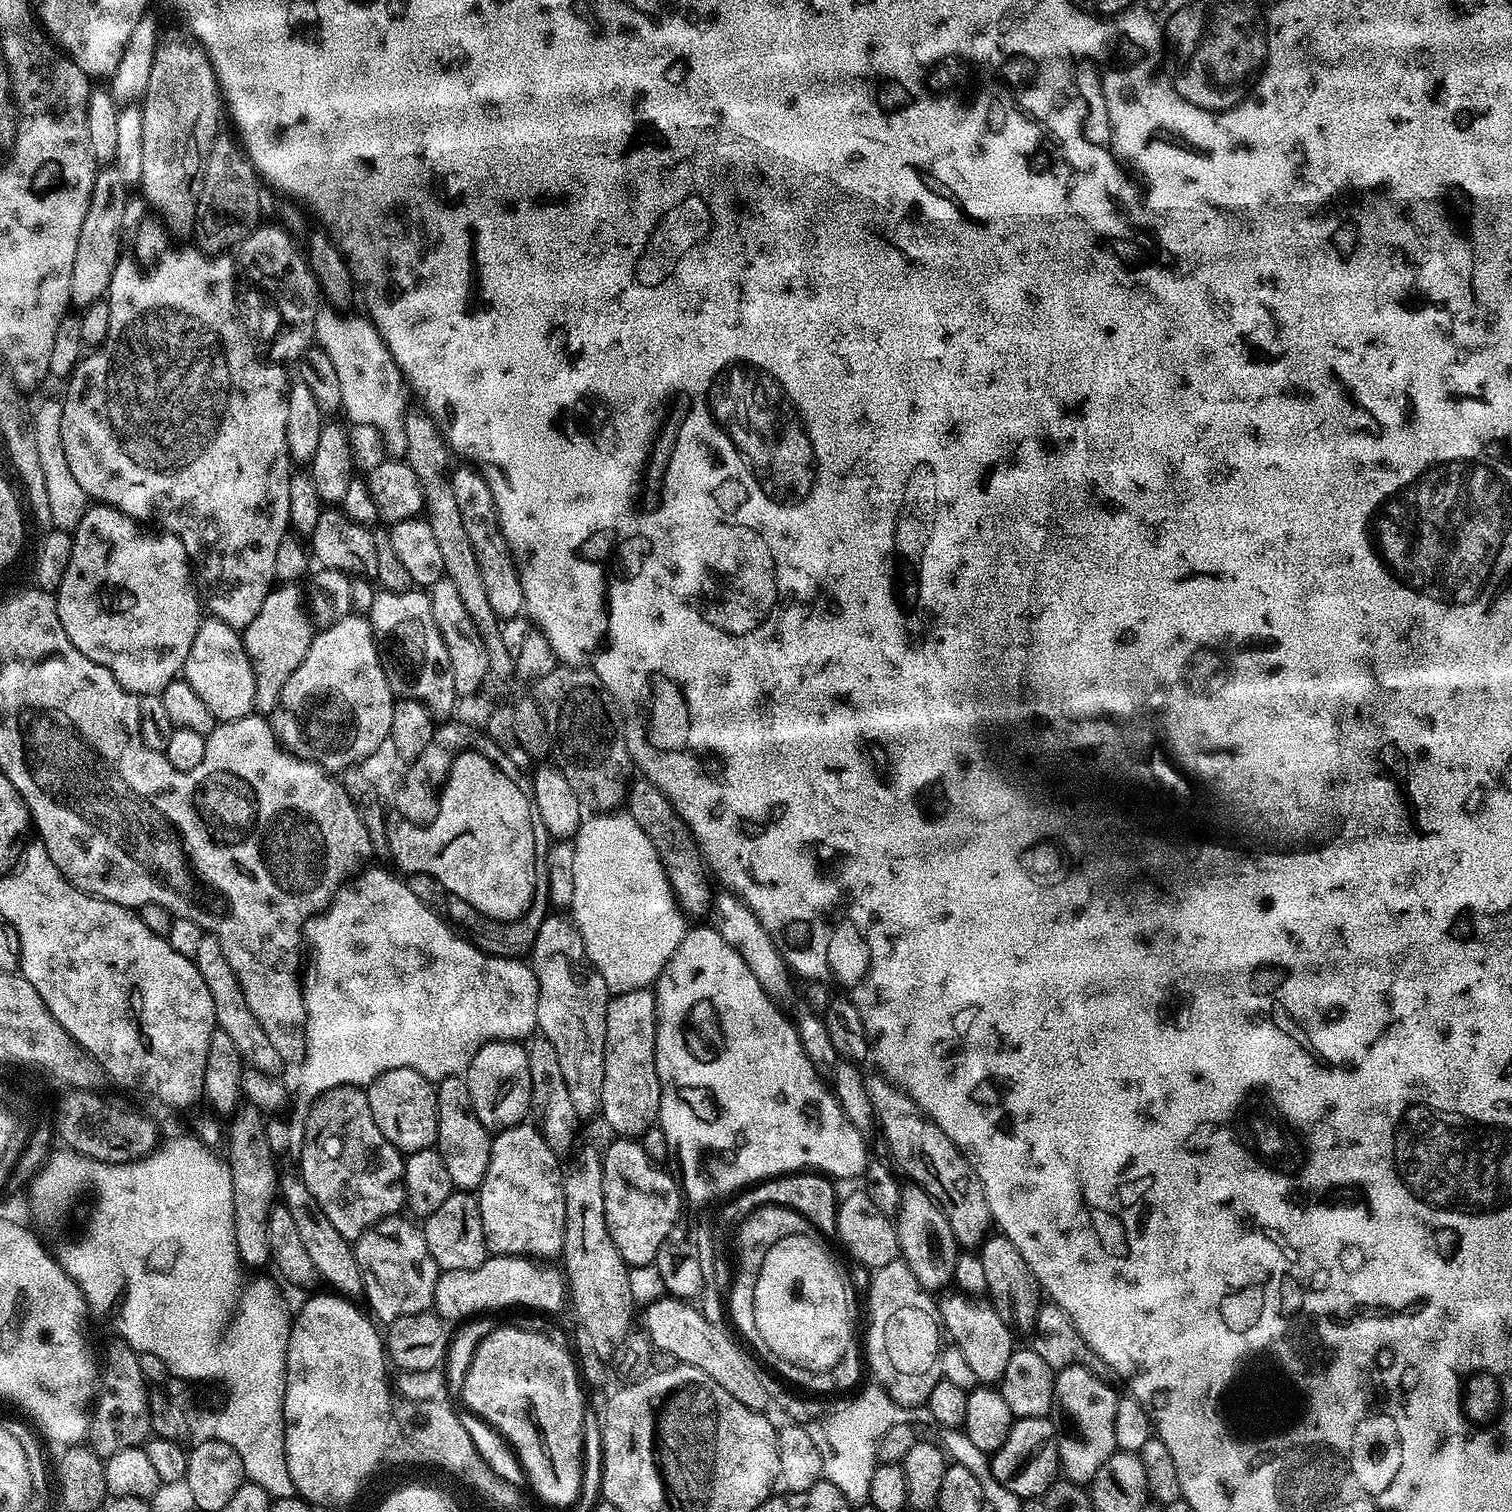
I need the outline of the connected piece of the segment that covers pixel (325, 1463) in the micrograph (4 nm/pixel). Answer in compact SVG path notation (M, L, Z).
M328 1294L332 1296L312 1296L304 1305L300 1308L300 1313L296 1316L296 1321L292 1324L292 1329L290 1327L287 1329L288 1335L288 1351L284 1354L284 1449L286 1450L286 1466L290 1470L290 1478L294 1482L297 1493L308 1504L312 1506L318 1506L318 1504L346 1504L346 1506L351 1505L357 1493L357 1485L360 1484L361 1477L364 1477L365 1473L368 1472L369 1468L372 1468L374 1463L376 1463L376 1457L380 1455L381 1444L384 1443L384 1419L387 1415L387 1396L385 1396L383 1375L390 1370L389 1365L386 1363L386 1344L380 1336L376 1333L377 1325L374 1323L373 1317L369 1315L363 1307L355 1308L353 1301L349 1297L343 1296L341 1294Z

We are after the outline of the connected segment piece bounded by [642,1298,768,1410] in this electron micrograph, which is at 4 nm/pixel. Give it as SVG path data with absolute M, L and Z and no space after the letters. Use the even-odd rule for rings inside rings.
M661 1298L653 1300L644 1312L645 1324L643 1331L652 1342L653 1349L674 1354L677 1362L689 1364L702 1374L710 1374L722 1390L734 1394L747 1408L757 1410L767 1409L768 1392L760 1381L758 1373L752 1369L750 1361L744 1357L744 1352L723 1332L724 1328L711 1324L700 1313L699 1307L690 1305L680 1298Z

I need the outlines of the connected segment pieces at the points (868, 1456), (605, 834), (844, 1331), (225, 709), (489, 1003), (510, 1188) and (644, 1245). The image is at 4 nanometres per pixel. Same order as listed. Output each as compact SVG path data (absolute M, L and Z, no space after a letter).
M870 1384L856 1398L830 1414L806 1420L804 1429L822 1457L823 1479L836 1486L849 1504L867 1503L873 1470L878 1463L878 1445L886 1432L903 1421L904 1412L884 1388Z
M592 814L581 823L574 837L574 898L570 909L586 954L612 994L655 985L690 927L650 838L630 815L620 815Z
M791 1236L774 1242L774 1246L770 1246L766 1254L766 1262L762 1262L758 1286L754 1286L752 1303L754 1306L752 1323L756 1325L764 1348L773 1356L817 1374L830 1372L842 1358L847 1344L854 1340L848 1288L844 1285L835 1262L828 1257L827 1250L819 1242L821 1243L819 1239L812 1236Z
M208 618L194 634L194 646L186 654L182 678L192 687L194 694L206 702L210 714L217 722L237 720L254 712L254 670L244 649L244 637L226 622Z
M367 868L363 869L364 876L360 877L356 884L349 883L341 887L333 896L332 903L323 912L311 917L304 925L306 944L307 947L308 944L312 947L312 960L316 963L316 969L312 972L312 985L309 988L307 985L304 992L304 1059L298 1064L300 1081L296 1084L297 1090L300 1091L300 1097L296 1100L296 1112L300 1118L307 1117L309 1107L316 1097L321 1096L323 1092L329 1092L331 1088L338 1088L342 1084L367 1086L386 1070L395 1068L413 1068L427 1080L439 1082L447 1076L461 1075L478 1049L491 1040L520 1042L525 1039L523 1036L531 1037L537 1031L538 982L531 967L523 959L511 960L501 956L489 956L463 935L455 936L444 925L445 917L437 909L428 908L422 903L411 883L403 884L399 880L401 877L395 871L392 873L384 868Z
M525 1122L515 1124L507 1128L505 1132L497 1132L492 1136L492 1149L490 1150L490 1166L486 1166L486 1178L480 1183L478 1199L480 1201L480 1213L482 1214L482 1226L486 1234L489 1253L497 1256L527 1256L529 1258L548 1258L544 1256L559 1257L564 1250L564 1227L566 1226L566 1202L564 1201L564 1186L562 1183L562 1171L558 1161L558 1153L550 1150L546 1138L541 1134L535 1123Z
M636 1138L613 1139L611 1146L603 1149L602 1163L606 1226L614 1246L618 1246L618 1254L633 1268L655 1265L658 1250L678 1226L682 1189L677 1177L653 1164L643 1143Z

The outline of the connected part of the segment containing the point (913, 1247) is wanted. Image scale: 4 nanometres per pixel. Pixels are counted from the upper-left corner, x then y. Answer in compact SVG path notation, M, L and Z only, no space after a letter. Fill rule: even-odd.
M908 1187L900 1193L900 1210L894 1217L896 1236L900 1239L900 1256L924 1289L933 1290L943 1284L952 1284L958 1255L956 1235L940 1205L923 1188Z

